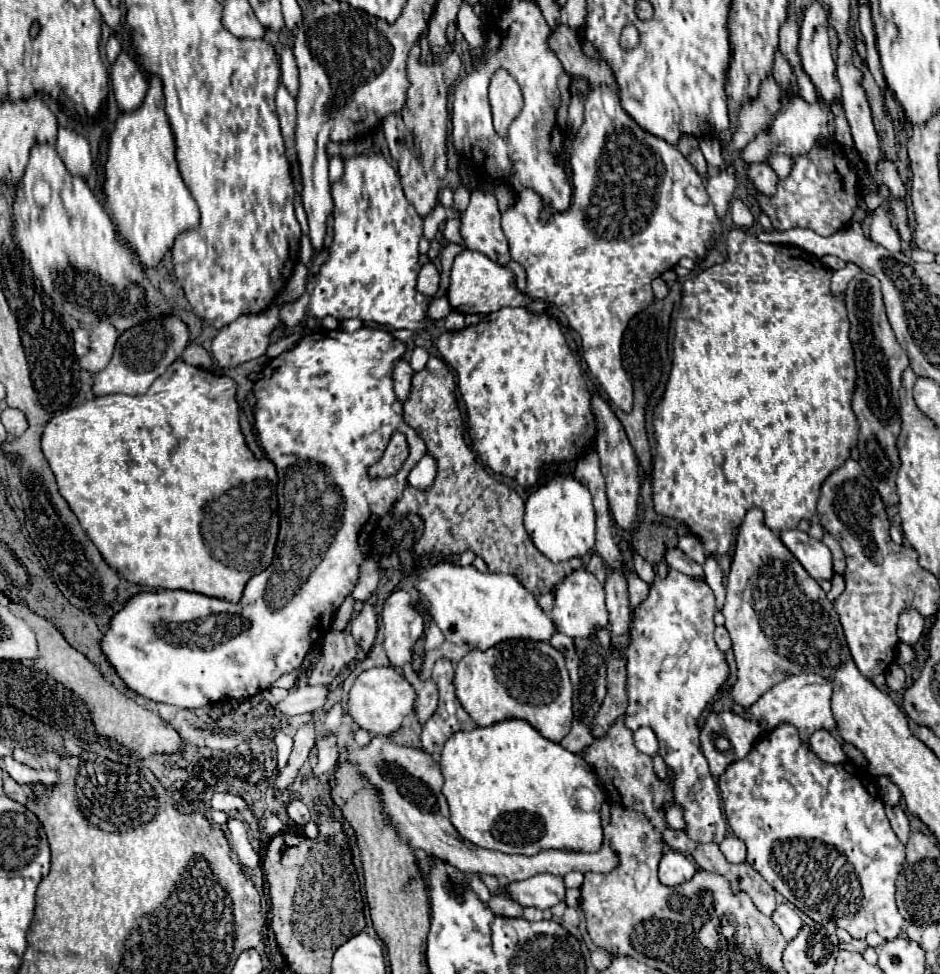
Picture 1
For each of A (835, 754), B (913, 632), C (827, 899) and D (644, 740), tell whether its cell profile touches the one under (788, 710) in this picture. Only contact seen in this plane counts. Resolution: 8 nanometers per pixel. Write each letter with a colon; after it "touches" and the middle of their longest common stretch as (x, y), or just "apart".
A: touches (813, 733)
B: apart
C: touches (796, 732)
D: apart

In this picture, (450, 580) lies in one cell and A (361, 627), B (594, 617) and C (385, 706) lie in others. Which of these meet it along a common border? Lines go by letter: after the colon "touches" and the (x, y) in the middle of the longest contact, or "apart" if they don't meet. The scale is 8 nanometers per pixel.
A: apart
B: touches (552, 622)
C: apart

